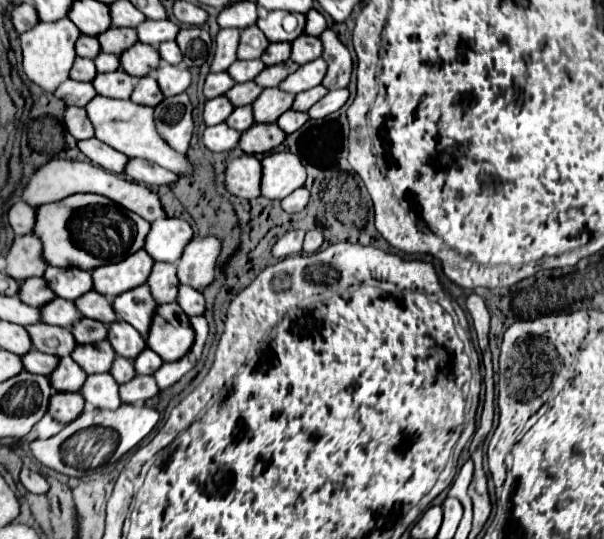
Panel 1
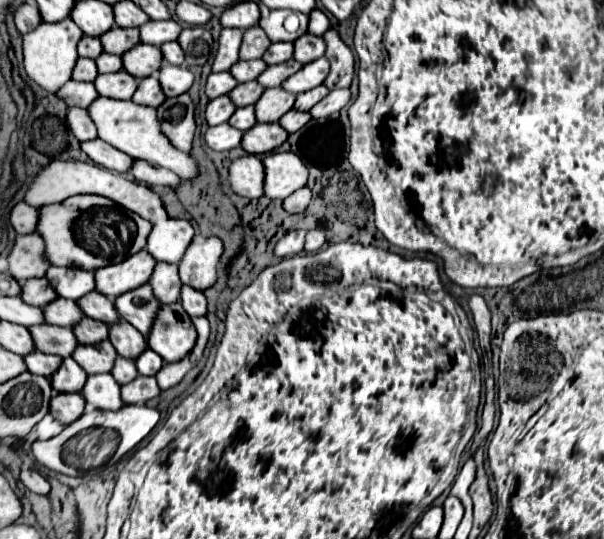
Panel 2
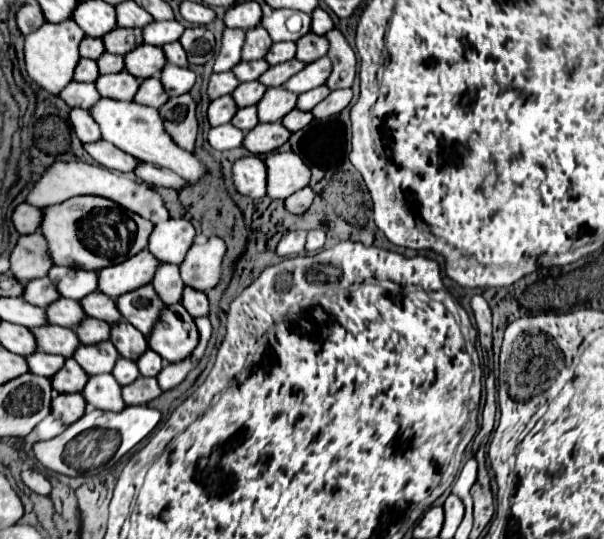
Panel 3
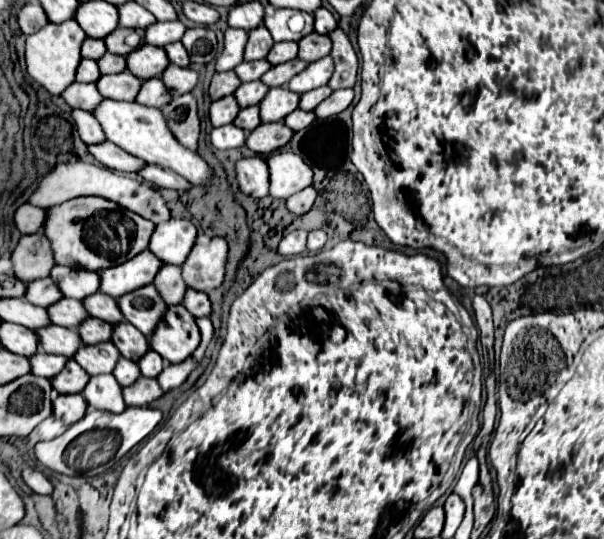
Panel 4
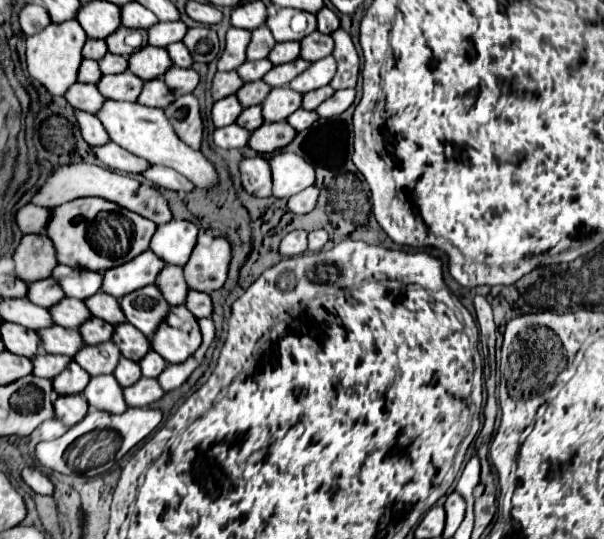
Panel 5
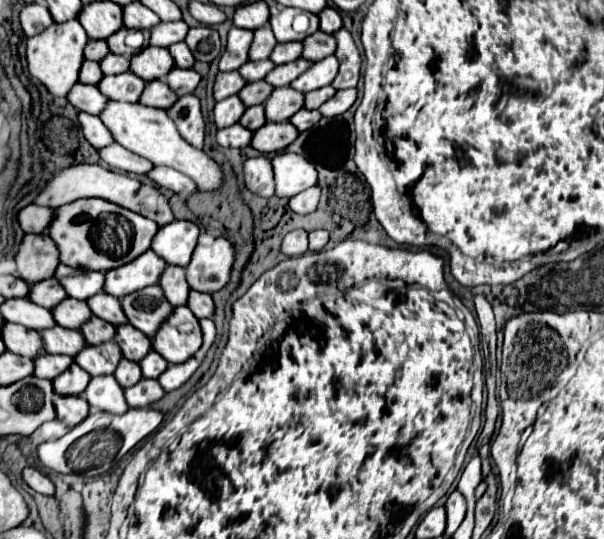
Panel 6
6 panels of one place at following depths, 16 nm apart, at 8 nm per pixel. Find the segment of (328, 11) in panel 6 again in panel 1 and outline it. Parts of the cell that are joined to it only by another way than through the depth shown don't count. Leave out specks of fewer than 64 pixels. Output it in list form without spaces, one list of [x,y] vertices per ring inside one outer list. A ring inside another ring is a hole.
[[[318,10],[306,12],[306,24],[304,24],[304,34],[308,36],[318,36],[326,28],[326,18],[320,16]]]

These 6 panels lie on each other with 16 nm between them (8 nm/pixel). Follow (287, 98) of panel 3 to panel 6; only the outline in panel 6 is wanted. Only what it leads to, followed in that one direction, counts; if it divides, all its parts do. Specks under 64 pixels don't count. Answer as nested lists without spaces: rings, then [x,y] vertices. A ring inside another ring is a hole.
[[[274,88],[268,100],[264,102],[264,116],[266,122],[284,122],[294,112],[302,108],[304,94],[292,88]]]

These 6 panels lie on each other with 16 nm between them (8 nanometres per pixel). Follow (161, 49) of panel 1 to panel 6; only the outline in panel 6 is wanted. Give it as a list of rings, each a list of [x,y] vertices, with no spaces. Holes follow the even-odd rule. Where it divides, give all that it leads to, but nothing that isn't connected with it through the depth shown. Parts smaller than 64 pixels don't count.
[[[176,42],[176,44],[168,46],[168,52],[178,68],[192,68],[194,66],[194,56],[184,42]]]

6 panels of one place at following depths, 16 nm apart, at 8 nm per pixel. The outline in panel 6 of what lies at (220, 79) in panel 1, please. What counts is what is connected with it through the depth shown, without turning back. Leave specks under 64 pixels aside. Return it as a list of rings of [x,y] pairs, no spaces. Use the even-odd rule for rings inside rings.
[[[218,72],[214,80],[214,88],[212,88],[214,100],[224,100],[226,96],[236,94],[244,84],[246,82],[240,78],[238,72]]]

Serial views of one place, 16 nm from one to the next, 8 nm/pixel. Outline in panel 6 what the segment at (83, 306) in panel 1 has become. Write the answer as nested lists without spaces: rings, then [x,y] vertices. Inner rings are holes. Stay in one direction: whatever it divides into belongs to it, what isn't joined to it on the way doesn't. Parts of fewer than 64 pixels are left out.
[[[98,292],[96,296],[92,296],[88,302],[88,308],[92,310],[94,316],[114,324],[114,326],[120,326],[120,324],[126,324],[126,316],[124,316],[124,310],[120,306],[120,300],[106,294],[106,292]]]

